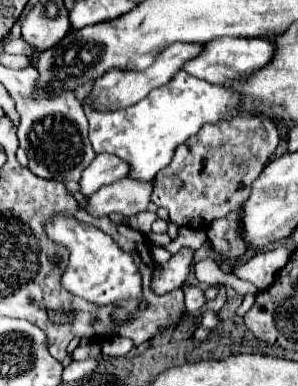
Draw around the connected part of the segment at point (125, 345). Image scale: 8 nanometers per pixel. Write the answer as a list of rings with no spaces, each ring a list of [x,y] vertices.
[[[116,336],[114,342],[106,342],[106,356],[126,356],[132,350],[132,340]]]

